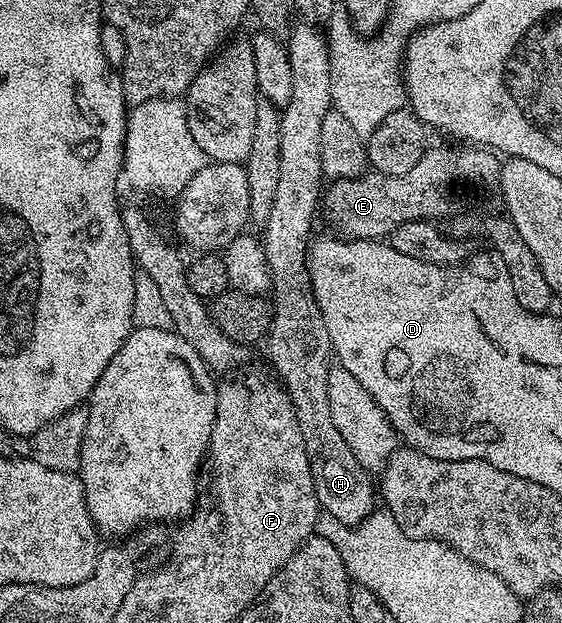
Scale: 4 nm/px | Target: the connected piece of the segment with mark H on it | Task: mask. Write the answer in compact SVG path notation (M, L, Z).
M293 25L286 34L294 88L290 92L288 105L283 107L280 115L282 165L278 189L274 191L274 204L270 204L270 216L262 228L262 241L272 281L272 326L266 335L266 343L268 358L276 369L275 377L286 387L298 428L302 428L306 460L310 460L310 476L314 476L314 492L321 511L334 516L334 520L342 524L357 526L372 514L378 498L374 493L373 479L372 482L368 479L371 478L369 471L358 464L358 456L354 456L350 444L346 444L342 432L338 432L330 417L328 372L333 357L332 345L326 332L326 320L322 320L318 300L314 300L306 253L306 243L313 233L312 217L318 214L322 191L326 186L320 137L322 119L333 109L330 56L325 35L321 31L319 34L315 25L304 25L308 26Z

